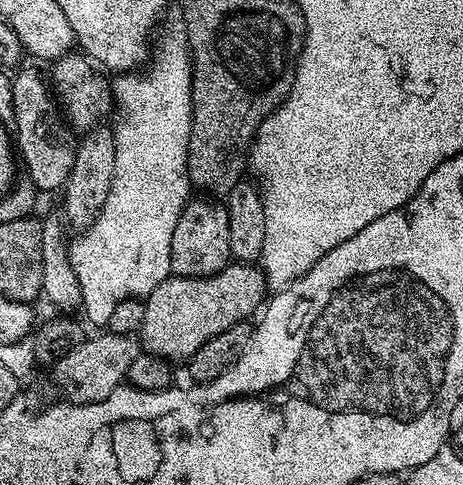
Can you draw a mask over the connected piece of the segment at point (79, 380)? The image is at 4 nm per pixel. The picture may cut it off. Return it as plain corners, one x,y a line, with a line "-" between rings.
89,335
81,344
51,366
52,380
64,391
65,401
73,404
102,402
127,381
130,362
138,358
138,354
142,351
141,345
132,336
103,335

